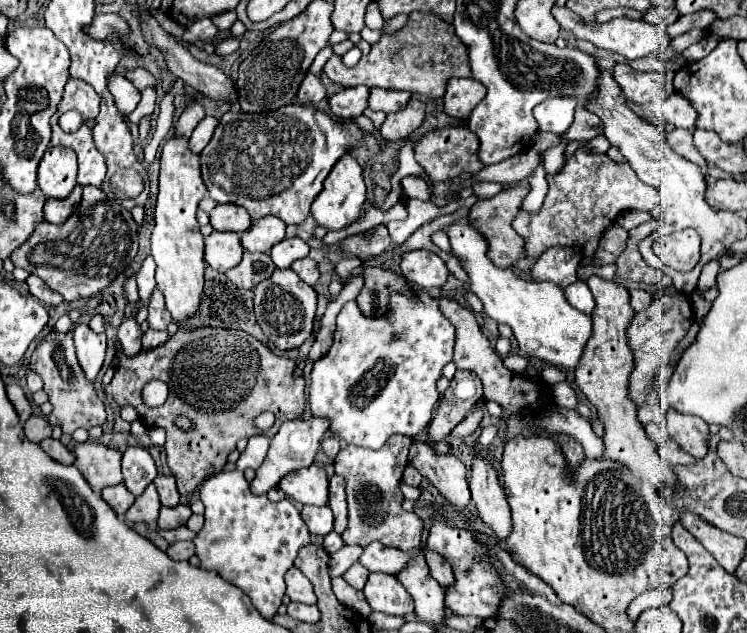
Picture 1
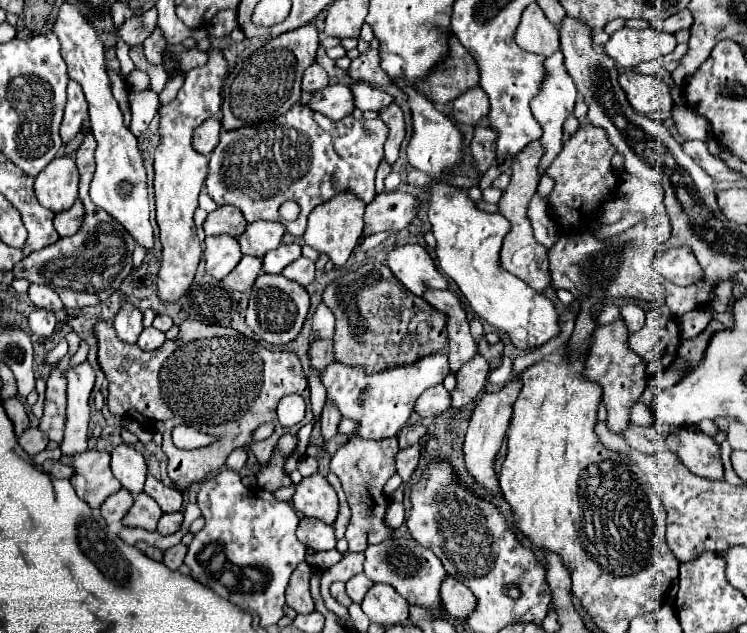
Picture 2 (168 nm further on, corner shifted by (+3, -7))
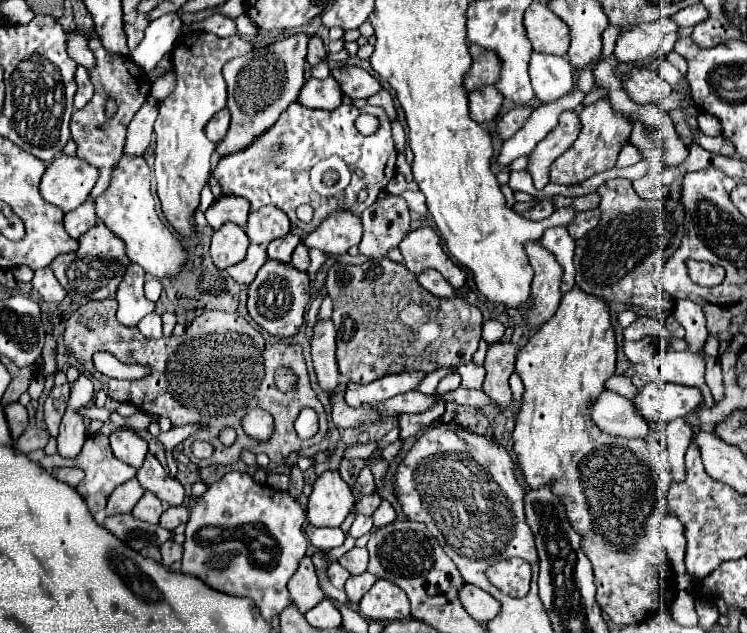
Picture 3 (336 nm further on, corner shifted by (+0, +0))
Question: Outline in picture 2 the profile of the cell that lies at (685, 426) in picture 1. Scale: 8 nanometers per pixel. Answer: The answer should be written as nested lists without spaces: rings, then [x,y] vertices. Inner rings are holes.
[[[686,427],[674,429],[668,439],[668,447],[672,453],[680,457],[680,461],[696,475],[704,475],[710,479],[722,479],[724,469],[718,455],[718,445],[712,437],[702,431],[692,431]]]

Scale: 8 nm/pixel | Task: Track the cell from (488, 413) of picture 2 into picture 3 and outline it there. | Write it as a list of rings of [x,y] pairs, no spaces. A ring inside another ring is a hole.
[[[495,342],[487,348],[485,370],[487,378],[483,390],[499,408],[511,408],[511,388],[509,376],[515,368],[515,358],[519,354],[519,346],[513,342]]]

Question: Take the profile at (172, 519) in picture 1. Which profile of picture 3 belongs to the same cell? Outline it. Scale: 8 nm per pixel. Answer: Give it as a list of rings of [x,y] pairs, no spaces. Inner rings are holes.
[[[173,506],[173,508],[167,508],[163,514],[161,514],[161,520],[159,520],[159,526],[161,528],[167,528],[167,530],[175,530],[179,524],[185,524],[187,522],[187,508],[185,506]]]

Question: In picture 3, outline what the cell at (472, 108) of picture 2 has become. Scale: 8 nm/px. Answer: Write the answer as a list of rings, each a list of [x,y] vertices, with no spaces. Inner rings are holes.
[[[487,86],[487,88],[479,88],[479,90],[469,92],[471,118],[479,124],[493,122],[499,116],[501,104],[503,104],[503,96],[499,96],[495,86]]]

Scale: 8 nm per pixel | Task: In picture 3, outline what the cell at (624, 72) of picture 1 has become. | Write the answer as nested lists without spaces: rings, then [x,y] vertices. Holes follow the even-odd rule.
[[[631,68],[623,76],[623,90],[629,94],[629,98],[637,104],[651,104],[659,102],[661,98],[667,98],[673,88],[669,82],[659,78],[657,72],[645,70],[645,68]]]

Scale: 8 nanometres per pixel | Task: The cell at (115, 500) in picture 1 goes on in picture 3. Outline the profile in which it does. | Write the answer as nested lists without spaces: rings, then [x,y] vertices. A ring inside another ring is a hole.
[[[137,478],[117,486],[113,490],[113,494],[109,496],[109,502],[107,502],[107,514],[113,516],[113,514],[125,514],[125,512],[131,512],[133,506],[139,502],[139,498],[143,496],[143,488],[141,484],[137,482]]]

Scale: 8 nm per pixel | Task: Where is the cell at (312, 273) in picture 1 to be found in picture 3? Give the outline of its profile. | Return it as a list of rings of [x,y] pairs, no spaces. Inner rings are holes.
[[[299,244],[299,248],[295,248],[291,264],[295,268],[299,268],[299,270],[307,270],[309,268],[309,250],[307,250],[305,244]]]

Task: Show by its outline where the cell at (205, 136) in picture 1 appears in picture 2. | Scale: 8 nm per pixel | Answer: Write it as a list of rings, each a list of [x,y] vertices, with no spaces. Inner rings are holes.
[[[206,119],[200,127],[194,129],[192,145],[200,155],[210,155],[218,141],[220,141],[220,121]]]

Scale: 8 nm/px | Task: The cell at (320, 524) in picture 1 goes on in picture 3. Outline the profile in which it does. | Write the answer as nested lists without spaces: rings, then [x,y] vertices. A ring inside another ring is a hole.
[[[309,524],[305,528],[305,534],[307,534],[309,542],[323,552],[327,552],[331,548],[337,548],[345,542],[345,534],[343,534],[341,528],[315,528],[315,526]]]

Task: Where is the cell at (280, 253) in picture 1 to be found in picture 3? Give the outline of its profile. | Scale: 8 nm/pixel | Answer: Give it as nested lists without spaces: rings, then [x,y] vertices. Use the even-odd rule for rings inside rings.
[[[287,234],[287,236],[283,236],[283,238],[273,240],[273,242],[267,246],[267,254],[269,254],[271,260],[279,260],[279,262],[285,262],[285,264],[287,264],[287,262],[291,260],[291,254],[293,254],[295,246],[297,246],[299,242],[301,242],[299,236]]]

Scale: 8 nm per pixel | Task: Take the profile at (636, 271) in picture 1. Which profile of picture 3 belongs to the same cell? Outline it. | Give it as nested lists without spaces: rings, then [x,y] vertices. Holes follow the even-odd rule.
[[[627,178],[607,180],[599,190],[601,194],[601,220],[595,230],[575,242],[575,268],[577,268],[577,284],[595,296],[603,296],[607,302],[621,302],[637,308],[645,308],[647,312],[669,312],[673,310],[673,298],[659,288],[659,272],[655,268],[657,260],[667,262],[679,248],[685,226],[685,208],[681,200],[663,198],[663,200],[643,200],[639,198]]]

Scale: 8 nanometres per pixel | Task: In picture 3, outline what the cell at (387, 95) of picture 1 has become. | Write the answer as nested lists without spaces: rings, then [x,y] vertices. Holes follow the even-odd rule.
[[[359,66],[333,68],[331,76],[339,82],[343,96],[349,96],[349,98],[369,98],[381,90],[379,80],[375,80],[367,70]]]

